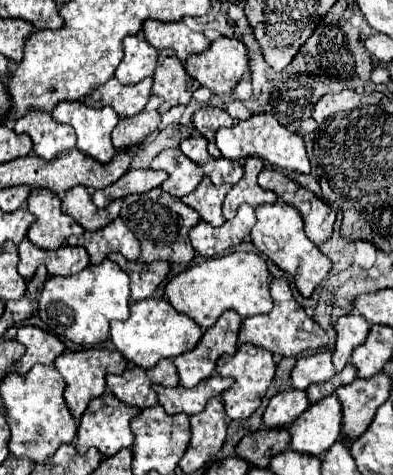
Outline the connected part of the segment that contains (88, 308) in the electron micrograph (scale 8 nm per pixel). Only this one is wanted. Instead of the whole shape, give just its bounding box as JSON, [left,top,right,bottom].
[39,260,129,346]

